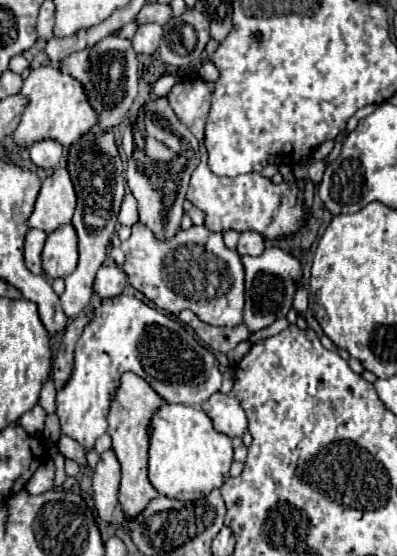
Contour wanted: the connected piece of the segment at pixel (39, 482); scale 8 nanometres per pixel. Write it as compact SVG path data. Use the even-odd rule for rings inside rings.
M53 464L39 466L39 470L35 470L35 474L27 480L25 492L27 494L43 494L43 492L51 490L53 488L53 474L55 474Z

